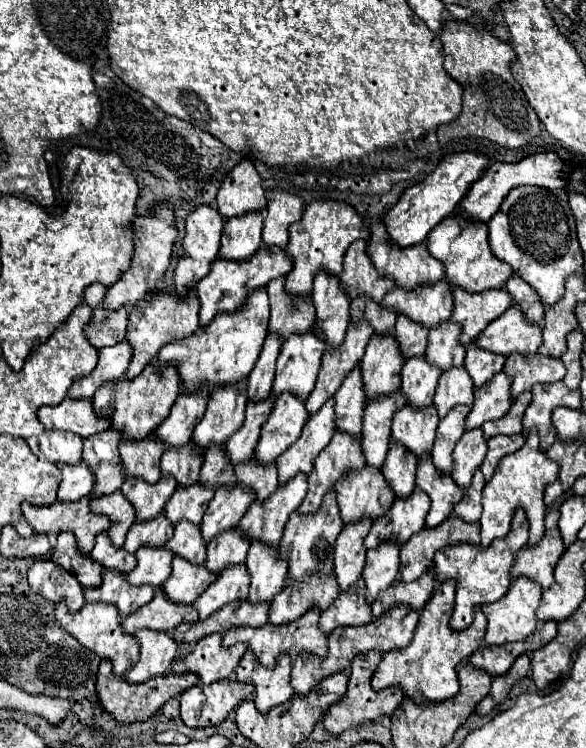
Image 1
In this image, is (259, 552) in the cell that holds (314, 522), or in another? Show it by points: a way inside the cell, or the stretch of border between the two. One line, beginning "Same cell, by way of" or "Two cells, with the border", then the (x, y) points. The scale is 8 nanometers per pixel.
Two cells, with the border (280, 546), (280, 556), (288, 561), (288, 576)

